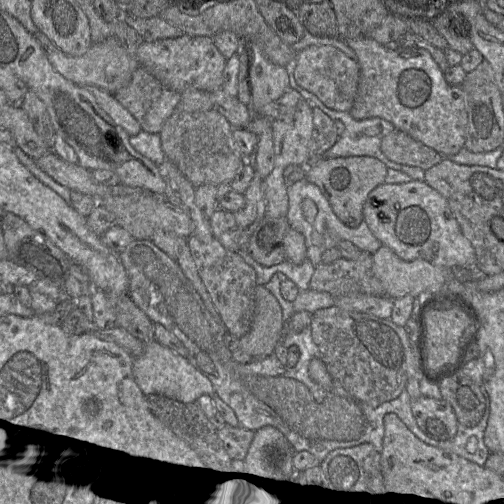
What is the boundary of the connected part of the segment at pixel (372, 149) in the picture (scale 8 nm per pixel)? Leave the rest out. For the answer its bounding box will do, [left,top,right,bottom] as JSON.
[285,57,413,184]

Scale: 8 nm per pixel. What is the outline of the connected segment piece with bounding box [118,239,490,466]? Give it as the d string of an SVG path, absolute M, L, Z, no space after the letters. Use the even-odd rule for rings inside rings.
M133 239L118 255L129 279L128 295L131 301L153 323L161 324L182 342L189 352L186 358L188 362L205 375L211 382L214 393L234 411L239 427L252 431L265 426L273 427L287 439L290 452L305 451L316 463L335 449L350 448L364 443L371 444L375 451L381 454L384 416L392 413L423 443L454 453L478 466L485 465L490 452L484 444L483 437L490 405L483 386L485 409L481 421L473 428L458 423L457 433L450 441L432 440L417 426L411 411L412 400L405 389L396 399L372 407L351 398L335 382L330 391L316 384L309 376L308 367L313 358L321 359L321 354L312 340L310 327L297 333L286 333L280 340L284 349L298 347L299 359L291 369L286 369L274 354L248 363L236 362L232 358L232 351L224 344L223 337L228 332L222 321L217 321L208 311L190 280L167 253L150 240ZM199 352L209 356L215 368L214 373L205 372L198 365L195 355Z

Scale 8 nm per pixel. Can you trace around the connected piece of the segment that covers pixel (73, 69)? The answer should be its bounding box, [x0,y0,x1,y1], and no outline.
[34,31,138,96]

